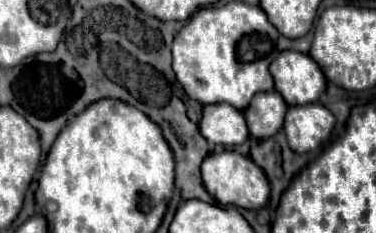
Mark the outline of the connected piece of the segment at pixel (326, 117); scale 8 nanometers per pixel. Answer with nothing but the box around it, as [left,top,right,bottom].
[285,104,335,152]

